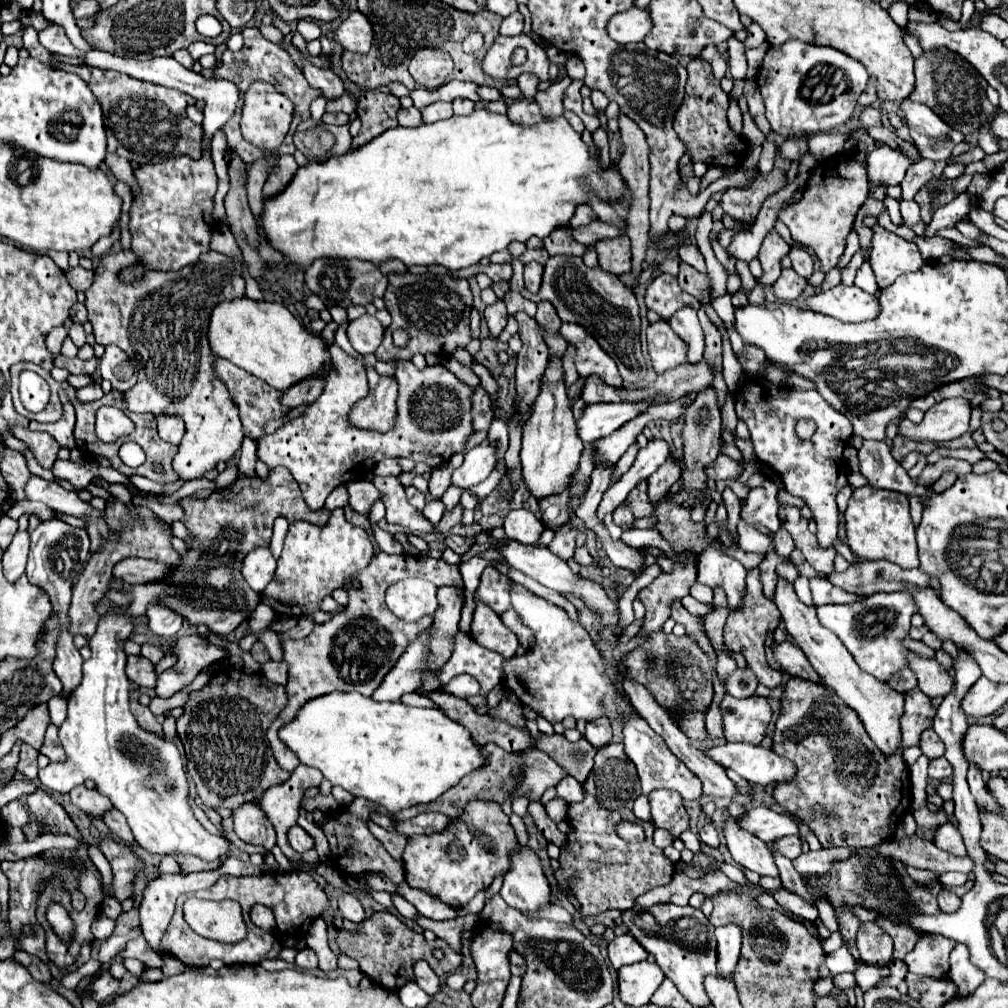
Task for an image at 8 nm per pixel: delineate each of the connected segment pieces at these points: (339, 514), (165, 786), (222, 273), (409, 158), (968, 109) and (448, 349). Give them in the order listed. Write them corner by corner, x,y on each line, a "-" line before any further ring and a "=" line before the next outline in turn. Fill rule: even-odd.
342,508
333,510
329,524
323,528
309,522
295,522
289,526
274,579
267,585
261,600
267,605
281,602
299,608
301,612
315,612
319,602
335,588
341,588
345,580
351,580
353,588
358,588
360,584
355,580
355,572
363,570
371,556
373,544
367,532
361,526
347,522
=
119,578
109,582
105,598
111,602
107,614
101,616
95,634
89,640
91,658
83,662
83,680
67,700
67,718
59,728
67,762
51,762
39,770
39,780
47,790
59,794
71,792
87,778
95,780
97,790
109,796
111,804
127,818
137,844
153,854
199,856
201,860
217,860
229,852
229,840
209,834
189,808
189,788
185,766
173,742
161,740
143,730
129,712
129,678
125,674
123,644
133,634
133,618
127,614
131,604
125,584
=
117,250
105,254
95,270
95,282
85,292
85,306
89,310
89,322
93,324
93,336
99,344
115,344
125,350
131,358
137,356
141,364
143,376
139,378
137,386
125,392
123,402
131,412
149,412
149,414
177,414
185,420
187,436
183,436
179,444
179,452
173,460
173,470
181,476
181,480
203,478
207,470
213,470
217,462
227,462
241,450
243,440
243,426
239,420
239,410
235,400
231,398
227,386
215,376
213,364
217,354
211,350
209,344
209,318
213,308
223,300
235,300
245,296
245,278
243,268
237,258
219,254
219,252
205,252
195,264
183,266
175,272
163,270
149,270
141,280
121,282
119,274
125,268
137,264
137,256
131,250
=
475,108
467,116
451,116
449,120
435,122
435,124
421,124
417,128
405,128
405,126
391,128
383,132
379,138
367,142
363,148
349,150
343,156
331,156
323,164
307,164
305,168
299,168
291,184
285,188
285,192
273,196
271,200
265,200
265,212
261,216
261,234
265,232
263,234
265,242
269,242
279,252
283,252
285,258
289,258
293,264
301,264
303,268
307,268
315,258
359,258
375,264
381,264
389,258
399,258
405,266
439,264
445,266
447,270
461,270
479,264
481,258
489,258
493,252
505,250
513,240
527,242
531,236
543,240
553,230
571,226
575,208
587,204
591,194
607,204
623,202
625,188
627,186
623,178
613,168
601,168
599,156
591,156
589,146
581,140
581,134
577,134
563,116
551,116
551,118
543,118
535,126
523,126
523,124
513,124
507,118
507,114
493,114
485,108
=
935,48
915,58
915,78
915,92
909,98
927,104
935,114
943,116
947,124
959,128
965,136
973,134
981,126
981,122
987,120
987,116
995,110
985,96
987,82
983,80
983,76
979,76
979,72
975,72
975,68
967,64
967,60
963,60
949,48
=
389,274
389,286
383,296
385,306
393,318
391,326
385,330
385,338
381,346
375,350
377,360
397,362
411,360
413,354
435,352
439,356
453,354
455,348
465,348
471,340
469,332
469,312
473,308
473,294
469,290
469,282
465,278
453,278
451,274
-
405,330
409,334
409,342
405,348
397,348
393,344
393,332

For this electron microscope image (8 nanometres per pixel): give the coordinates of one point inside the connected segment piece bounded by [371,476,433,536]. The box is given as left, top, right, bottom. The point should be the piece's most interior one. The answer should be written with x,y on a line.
399,511

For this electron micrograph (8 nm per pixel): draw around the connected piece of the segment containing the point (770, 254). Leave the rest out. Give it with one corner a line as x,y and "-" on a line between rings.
775,228
769,230
769,234
763,240
761,252
759,252
759,260
763,266
763,274
759,276
759,284
763,284
763,286
775,284
775,280
779,278
779,272
781,272
779,260
781,260
781,256
785,256
789,252
789,248
791,246
779,236
779,232

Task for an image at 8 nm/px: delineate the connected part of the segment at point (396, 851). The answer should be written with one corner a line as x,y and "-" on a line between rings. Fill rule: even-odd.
368,821
368,827
371,833
383,844
386,850
397,861
402,861
402,854
405,846
407,845
408,837
399,835
398,833
390,833
375,824
373,821

